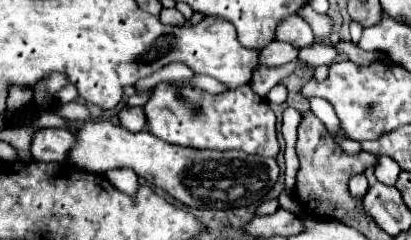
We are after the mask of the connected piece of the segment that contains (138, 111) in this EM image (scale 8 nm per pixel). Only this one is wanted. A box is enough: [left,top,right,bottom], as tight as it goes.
[119,107,147,133]

